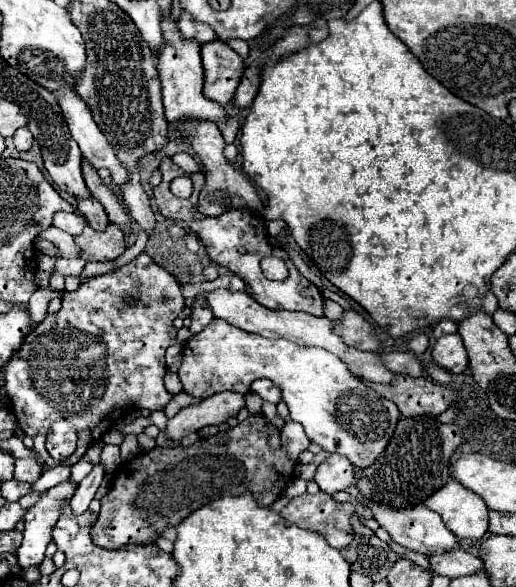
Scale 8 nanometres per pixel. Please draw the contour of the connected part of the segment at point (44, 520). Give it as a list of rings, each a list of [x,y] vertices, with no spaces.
[[[65,481],[57,487],[51,487],[43,493],[39,503],[35,503],[25,513],[25,531],[21,547],[17,549],[19,567],[37,567],[45,559],[45,549],[51,541],[51,529],[59,517],[59,501],[71,499],[75,493],[75,487],[71,481]]]

